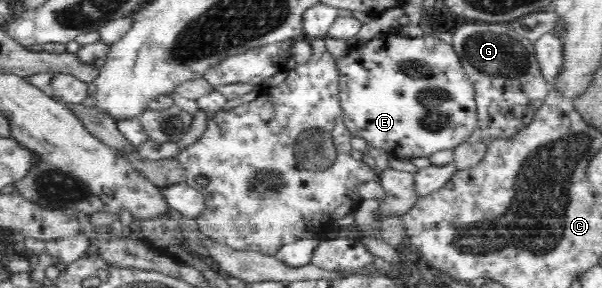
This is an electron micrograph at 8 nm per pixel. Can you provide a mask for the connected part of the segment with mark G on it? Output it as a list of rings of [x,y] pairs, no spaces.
[[[461,22],[459,28],[453,32],[453,49],[461,60],[461,65],[476,90],[475,103],[477,115],[480,116],[480,125],[471,137],[463,144],[459,144],[454,149],[454,168],[457,173],[461,173],[467,168],[473,168],[480,164],[488,152],[488,146],[493,140],[511,139],[517,133],[533,122],[533,118],[545,105],[551,84],[547,83],[544,74],[541,72],[540,64],[537,61],[535,46],[527,38],[516,34],[511,26],[506,23],[486,23],[486,22]]]

